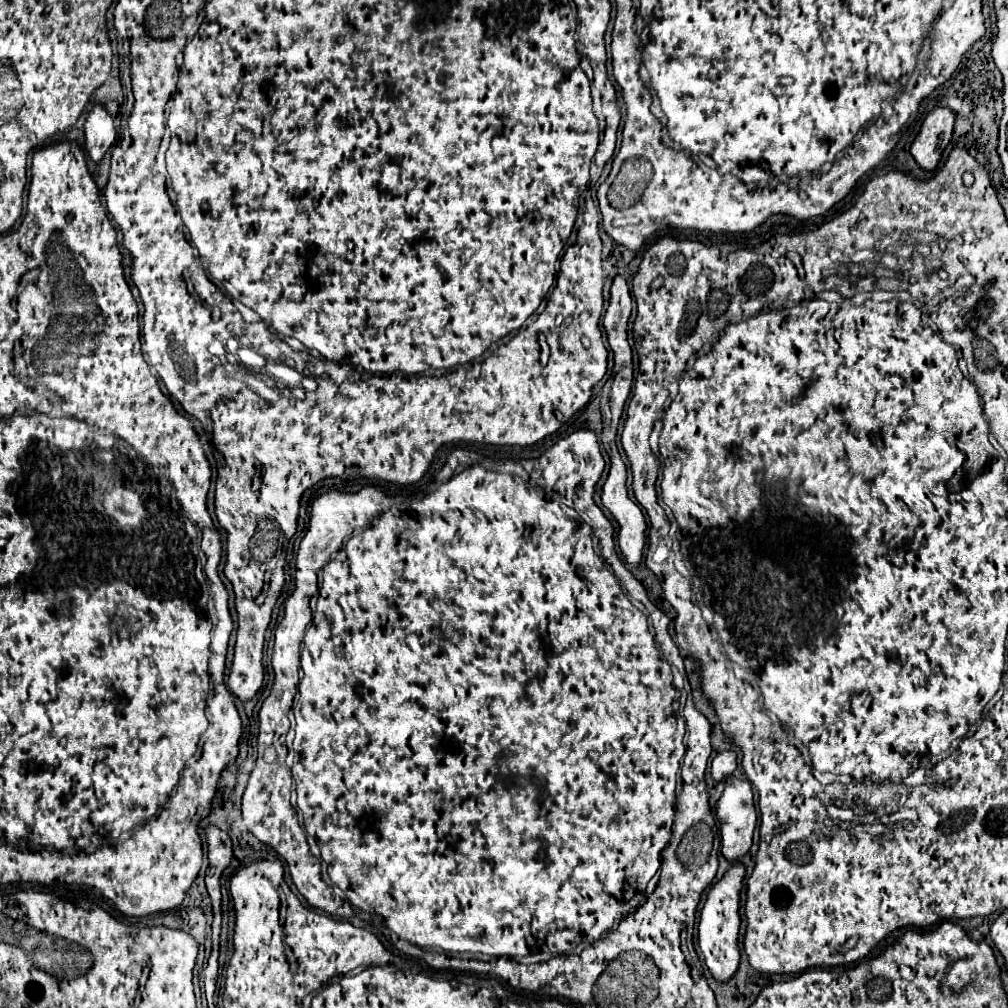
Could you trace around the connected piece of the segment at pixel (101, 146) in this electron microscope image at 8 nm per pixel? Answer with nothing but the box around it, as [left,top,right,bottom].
[84,105,116,163]

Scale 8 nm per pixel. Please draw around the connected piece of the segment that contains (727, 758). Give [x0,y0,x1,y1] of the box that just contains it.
[712,749,738,782]

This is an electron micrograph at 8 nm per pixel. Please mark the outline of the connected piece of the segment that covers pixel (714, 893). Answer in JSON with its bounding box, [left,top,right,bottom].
[698,863,746,983]

